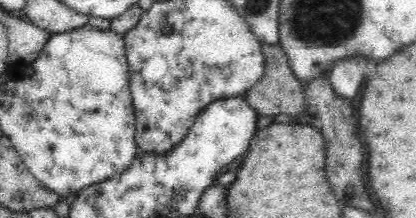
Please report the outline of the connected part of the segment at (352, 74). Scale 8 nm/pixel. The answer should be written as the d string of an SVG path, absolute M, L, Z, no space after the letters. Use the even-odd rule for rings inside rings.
M347 56L333 64L330 73L330 85L334 91L345 100L350 101L359 93L363 85L363 73L369 65L365 56Z

